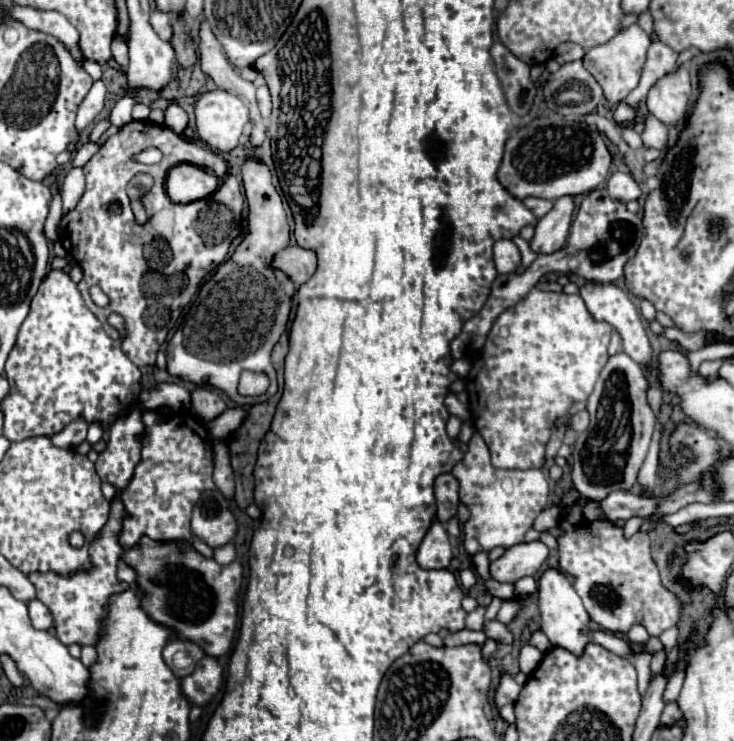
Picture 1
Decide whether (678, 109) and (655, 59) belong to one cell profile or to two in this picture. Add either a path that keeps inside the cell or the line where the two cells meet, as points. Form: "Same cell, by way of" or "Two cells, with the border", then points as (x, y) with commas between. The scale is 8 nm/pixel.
Two cells, with the border (645, 101), (653, 83), (656, 83), (657, 79), (662, 78), (668, 72), (673, 72), (677, 66)

